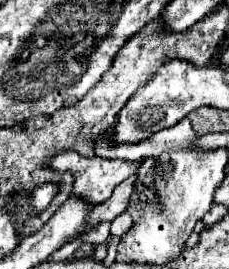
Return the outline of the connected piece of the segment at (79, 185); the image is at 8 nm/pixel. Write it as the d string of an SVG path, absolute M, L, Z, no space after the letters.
M62 152L48 162L50 170L70 172L74 176L72 196L84 198L90 204L102 204L112 196L112 190L126 180L142 162L128 164L124 160L84 158L76 152Z

